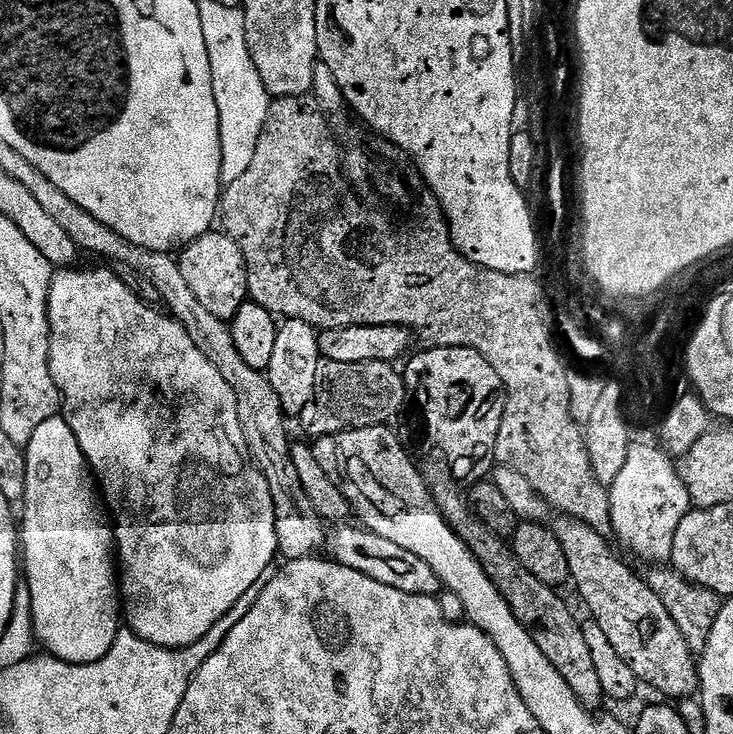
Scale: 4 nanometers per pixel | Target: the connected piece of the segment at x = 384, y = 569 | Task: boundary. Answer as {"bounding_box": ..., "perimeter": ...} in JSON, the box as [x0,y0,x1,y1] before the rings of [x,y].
{"bounding_box":[327,525,443,597],"perimeter":[[[339,525],[339,529],[333,535],[331,533],[327,539],[327,551],[330,550],[329,555],[336,563],[358,570],[368,578],[373,578],[384,586],[391,586],[394,590],[401,590],[402,593],[437,597],[443,591],[443,582],[418,555],[411,554],[390,539],[382,538],[381,535],[374,534],[362,526],[350,525]]]}

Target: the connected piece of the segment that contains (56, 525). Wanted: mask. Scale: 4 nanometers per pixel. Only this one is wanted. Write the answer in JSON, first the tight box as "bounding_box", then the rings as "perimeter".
{"bounding_box":[22,414,122,664],"perimeter":[[[60,414],[46,418],[46,422],[42,422],[42,426],[38,426],[38,430],[34,430],[34,438],[30,438],[24,453],[24,461],[26,462],[26,490],[22,501],[22,507],[24,507],[24,520],[22,516],[22,572],[23,575],[24,572],[28,575],[28,596],[32,599],[30,622],[36,631],[36,639],[47,655],[56,656],[68,664],[98,662],[110,650],[110,646],[114,646],[116,636],[122,630],[122,597],[118,583],[116,533],[110,523],[109,513],[102,507],[98,481],[92,475],[88,460],[82,454],[82,446],[78,446],[78,438],[74,438],[74,430],[70,430],[70,426]]]}

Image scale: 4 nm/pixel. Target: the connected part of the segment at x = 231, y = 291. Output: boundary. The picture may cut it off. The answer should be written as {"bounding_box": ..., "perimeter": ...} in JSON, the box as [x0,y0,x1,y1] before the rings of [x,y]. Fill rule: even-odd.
{"bounding_box":[178,230,249,321],"perimeter":[[[213,230],[183,245],[178,259],[186,283],[197,296],[198,302],[202,302],[202,306],[206,306],[210,314],[232,321],[238,314],[239,307],[249,299],[246,258],[242,258],[238,242],[234,242],[234,238],[230,238],[222,230]]]}

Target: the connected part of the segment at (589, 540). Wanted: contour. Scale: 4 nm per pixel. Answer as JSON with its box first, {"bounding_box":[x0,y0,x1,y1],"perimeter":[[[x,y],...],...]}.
{"bounding_box":[551,514,700,699],"perimeter":[[[563,514],[551,521],[552,532],[566,550],[569,577],[578,588],[591,616],[620,658],[630,666],[639,683],[660,690],[667,699],[693,697],[699,691],[700,677],[694,653],[670,617],[662,600],[650,590],[647,581],[622,562],[608,544],[608,538],[588,523]]]}

